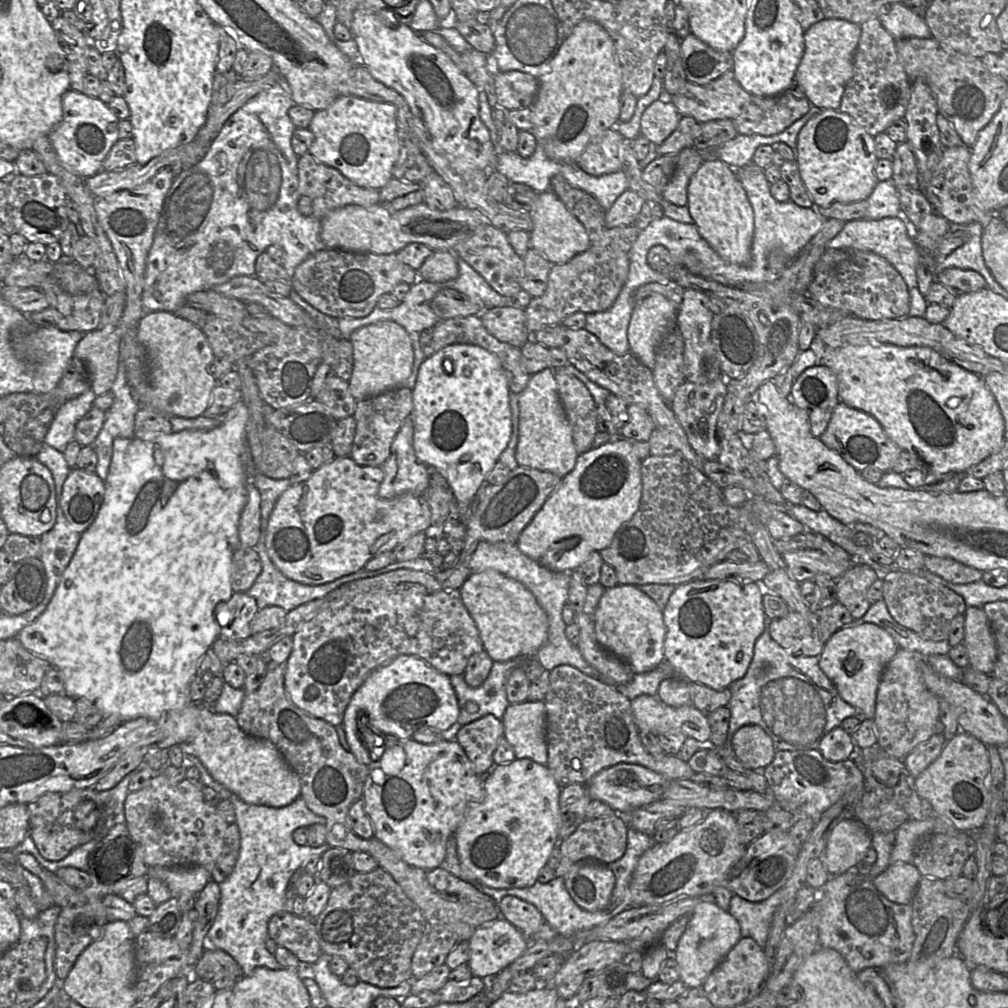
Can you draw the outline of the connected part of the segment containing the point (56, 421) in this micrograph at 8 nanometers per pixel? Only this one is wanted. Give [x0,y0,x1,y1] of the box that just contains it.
[44,390,96,453]

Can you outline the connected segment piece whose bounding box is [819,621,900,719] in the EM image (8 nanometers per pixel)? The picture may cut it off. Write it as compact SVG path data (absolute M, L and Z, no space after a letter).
M857 621L842 627L829 638L819 656L819 666L844 701L855 707L863 718L874 719L882 673L899 649L885 629L873 623Z

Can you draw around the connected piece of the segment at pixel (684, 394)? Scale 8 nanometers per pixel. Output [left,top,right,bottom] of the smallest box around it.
[670,376,727,461]

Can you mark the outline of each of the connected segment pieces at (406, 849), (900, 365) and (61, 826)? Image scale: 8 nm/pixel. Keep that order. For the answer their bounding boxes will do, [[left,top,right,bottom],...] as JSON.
[[363,738,483,871],[818,344,1004,474],[28,788,105,861]]

